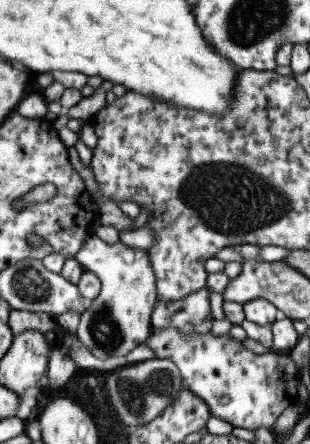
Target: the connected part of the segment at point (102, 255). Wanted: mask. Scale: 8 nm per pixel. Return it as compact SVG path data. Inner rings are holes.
M91 234L85 236L74 260L83 270L93 272L101 282L99 293L80 314L75 334L79 342L98 359L126 355L145 342L151 334L149 319L153 304L158 301L155 275L146 250L131 248L119 240L106 244Z

